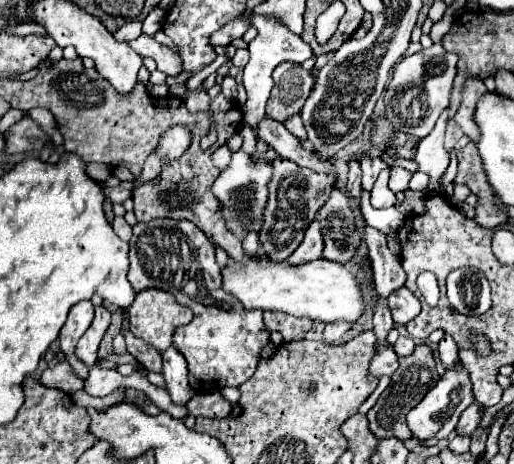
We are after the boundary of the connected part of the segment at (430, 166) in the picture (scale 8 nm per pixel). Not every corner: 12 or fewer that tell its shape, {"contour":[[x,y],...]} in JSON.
{"contour":[[449,107],[433,131],[421,139],[415,159],[429,175],[425,195],[440,191],[439,179],[449,165],[443,147]]}

